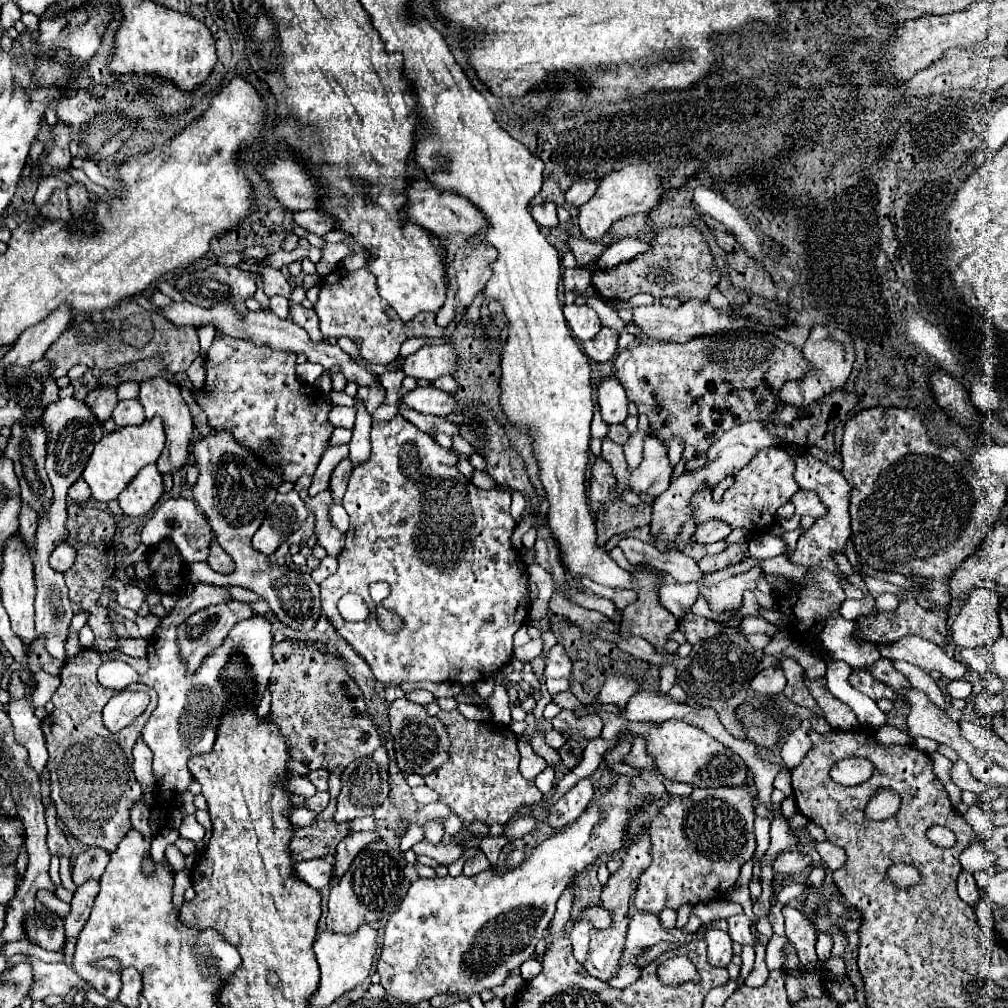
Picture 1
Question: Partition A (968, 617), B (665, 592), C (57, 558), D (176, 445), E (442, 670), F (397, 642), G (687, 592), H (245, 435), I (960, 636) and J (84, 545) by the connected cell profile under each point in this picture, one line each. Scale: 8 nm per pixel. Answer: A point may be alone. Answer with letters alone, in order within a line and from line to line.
A I
B G
C
D
E F
H
J

